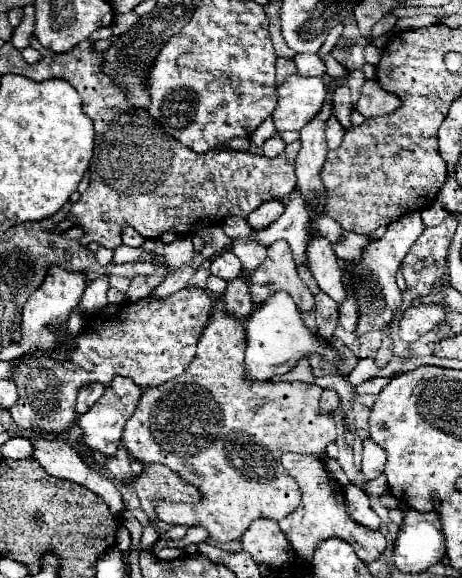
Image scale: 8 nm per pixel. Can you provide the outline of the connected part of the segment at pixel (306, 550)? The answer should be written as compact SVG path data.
M288 452L281 456L281 464L289 472L289 476L297 480L297 484L303 490L299 508L293 514L289 514L287 518L283 518L279 522L279 526L283 528L283 532L289 536L289 542L293 544L293 548L297 548L297 554L299 556L305 556L305 560L309 560L309 556L313 554L313 548L321 540L325 540L329 536L339 536L339 538L347 540L355 548L357 556L363 562L369 562L369 560L379 558L379 554L385 550L385 538L383 538L381 530L365 528L365 526L353 522L347 516L345 492L343 492L341 484L333 482L327 476L327 472L323 470L323 462L317 456Z

